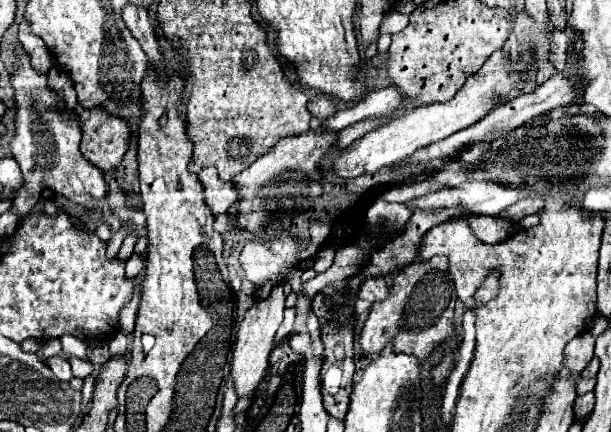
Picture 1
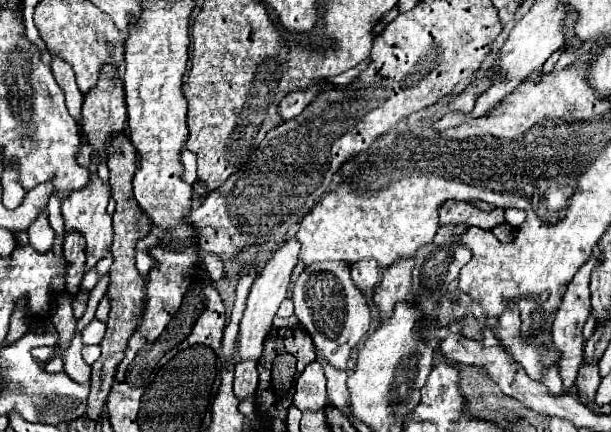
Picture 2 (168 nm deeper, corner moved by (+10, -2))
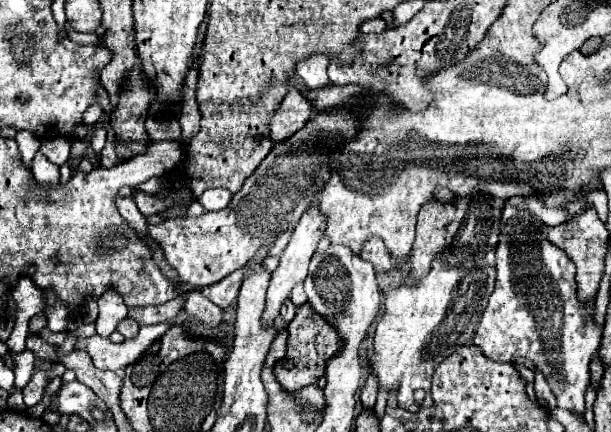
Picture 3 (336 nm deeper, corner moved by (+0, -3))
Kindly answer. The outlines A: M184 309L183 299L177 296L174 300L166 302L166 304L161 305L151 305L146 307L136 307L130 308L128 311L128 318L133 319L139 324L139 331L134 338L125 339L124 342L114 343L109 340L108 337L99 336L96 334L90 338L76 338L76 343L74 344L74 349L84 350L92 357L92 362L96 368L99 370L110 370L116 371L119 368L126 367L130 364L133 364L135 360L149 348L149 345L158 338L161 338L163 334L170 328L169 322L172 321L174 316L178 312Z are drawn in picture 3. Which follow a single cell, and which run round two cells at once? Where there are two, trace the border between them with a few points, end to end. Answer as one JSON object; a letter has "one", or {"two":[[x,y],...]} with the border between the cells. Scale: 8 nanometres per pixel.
{"A":{"two":[[168,323],[160,322],[157,324],[139,325]]}}

